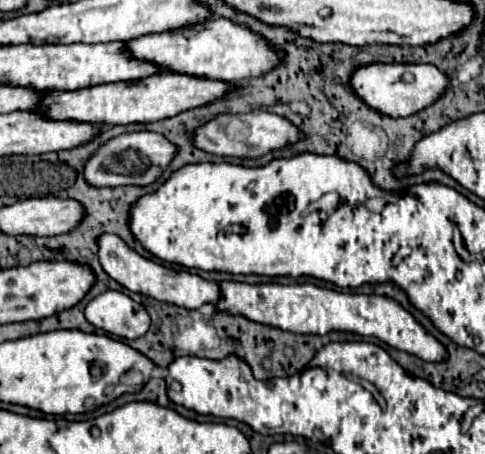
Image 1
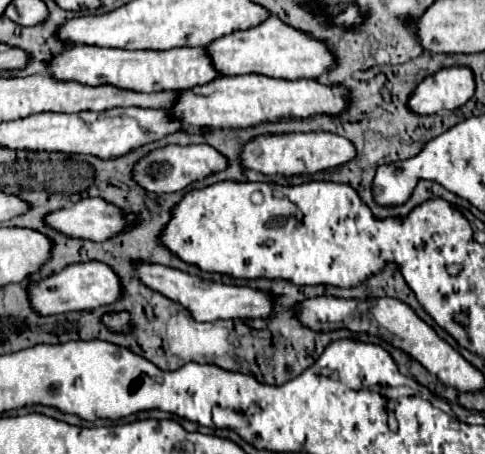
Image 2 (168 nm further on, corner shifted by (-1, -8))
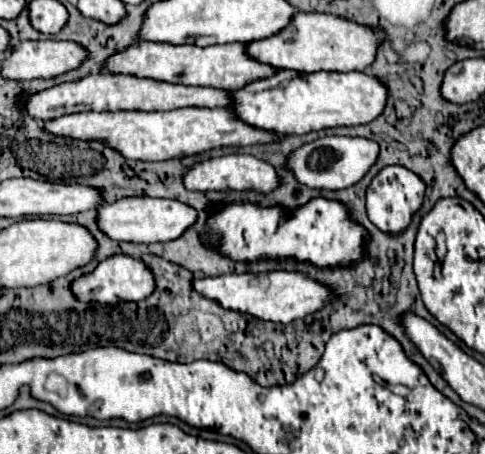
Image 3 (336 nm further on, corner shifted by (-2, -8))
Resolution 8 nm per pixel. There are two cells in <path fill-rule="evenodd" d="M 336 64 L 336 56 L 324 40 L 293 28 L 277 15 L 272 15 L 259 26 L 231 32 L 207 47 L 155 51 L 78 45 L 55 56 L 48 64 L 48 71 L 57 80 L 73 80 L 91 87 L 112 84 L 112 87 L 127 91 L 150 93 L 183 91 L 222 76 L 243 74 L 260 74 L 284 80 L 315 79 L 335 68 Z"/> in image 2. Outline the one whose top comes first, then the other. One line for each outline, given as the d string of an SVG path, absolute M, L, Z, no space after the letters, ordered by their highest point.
M272 15L259 26L249 30L231 32L211 42L206 47L212 63L222 76L260 74L275 79L297 80L319 78L336 67L335 54L324 40L319 40L303 30L293 28L277 15Z
M78 45L55 56L48 64L48 71L57 80L73 80L91 87L112 84L112 87L144 93L183 91L222 77L215 69L206 47L179 47L155 51Z

